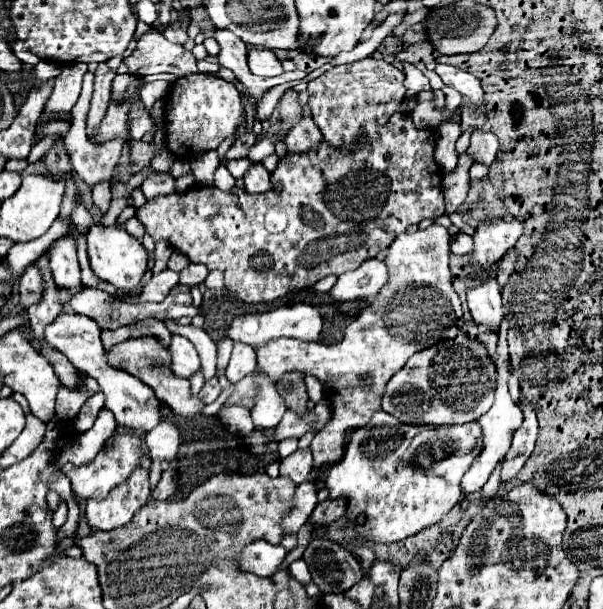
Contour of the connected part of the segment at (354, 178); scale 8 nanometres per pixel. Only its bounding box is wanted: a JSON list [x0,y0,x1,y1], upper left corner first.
[136,99,444,303]

